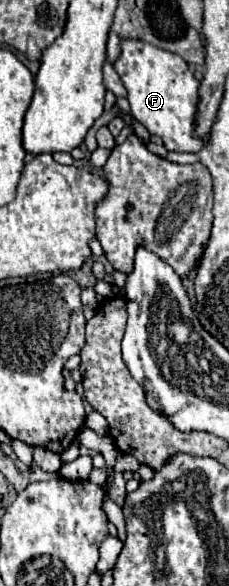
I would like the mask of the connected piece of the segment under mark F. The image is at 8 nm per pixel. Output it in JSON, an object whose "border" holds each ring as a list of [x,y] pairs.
{"border":[[[122,40],[122,54],[114,68],[128,90],[132,116],[144,124],[150,134],[160,136],[168,150],[198,152],[204,146],[204,140],[194,136],[200,82],[188,70],[184,58],[140,40]]]}

